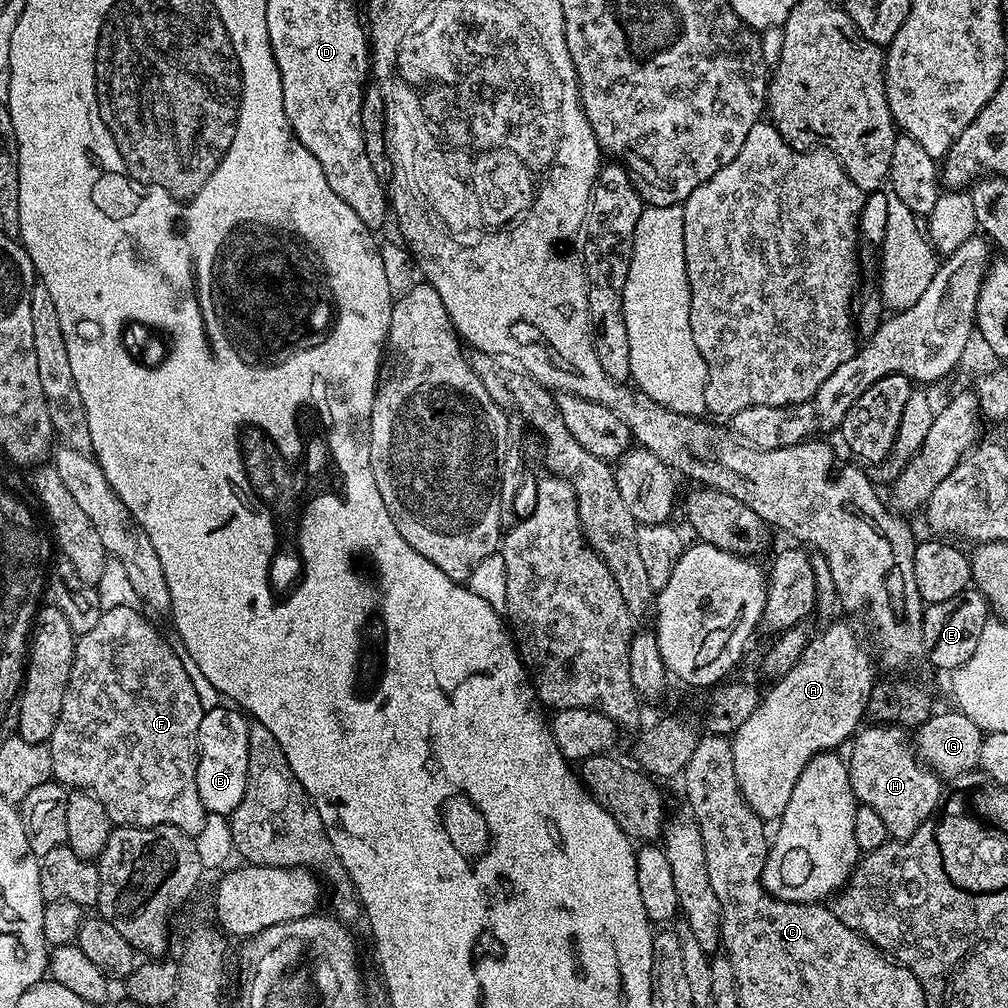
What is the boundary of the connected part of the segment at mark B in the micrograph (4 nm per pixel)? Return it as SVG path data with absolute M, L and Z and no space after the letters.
M235 706L209 707L198 726L198 755L196 758L196 781L198 798L202 798L205 812L231 817L232 811L242 802L248 781L250 738L249 717Z

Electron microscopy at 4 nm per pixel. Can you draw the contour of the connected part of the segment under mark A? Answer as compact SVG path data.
M843 618L827 625L817 636L815 633L796 665L786 675L779 677L769 692L763 693L754 714L750 714L750 718L742 722L736 735L731 737L734 778L738 780L742 798L761 820L779 821L786 810L786 802L790 802L790 794L794 790L794 782L798 782L798 774L806 770L806 762L810 762L810 758L814 758L817 752L839 749L839 744L843 740L844 743L851 741L854 733L861 727L860 719L865 719L868 702L874 695L872 683L876 680L876 672L872 669L874 656L869 645L865 644L860 641L855 626L847 624Z

